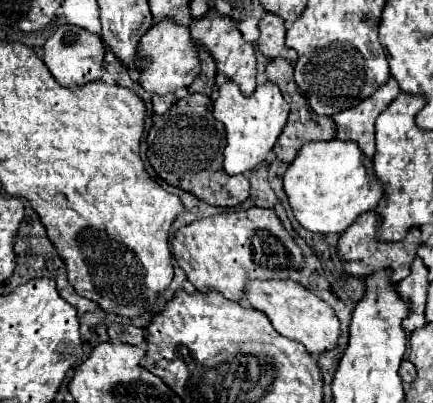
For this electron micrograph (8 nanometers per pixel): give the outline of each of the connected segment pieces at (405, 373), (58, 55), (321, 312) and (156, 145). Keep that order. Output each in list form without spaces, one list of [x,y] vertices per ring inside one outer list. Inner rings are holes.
[[[403,359],[401,361],[401,367],[399,367],[399,377],[401,377],[401,381],[405,381],[407,385],[415,379],[415,365],[409,361],[409,359]]]
[[[59,25],[43,45],[43,61],[47,69],[65,87],[97,81],[99,73],[105,71],[101,55],[103,55],[103,41],[97,35],[75,25]]]
[[[291,279],[249,281],[247,289],[245,289],[245,299],[253,309],[265,313],[271,319],[271,325],[275,327],[277,333],[281,333],[297,343],[303,343],[311,355],[319,355],[327,349],[337,347],[337,339],[341,333],[337,315],[325,301],[321,301],[317,295],[313,295],[303,285],[299,285]]]
[[[193,93],[177,99],[167,113],[155,117],[145,141],[151,167],[169,185],[193,193],[197,199],[215,207],[237,207],[249,197],[249,181],[243,175],[229,177],[221,167],[225,129],[213,117],[213,107],[205,103],[205,95]]]

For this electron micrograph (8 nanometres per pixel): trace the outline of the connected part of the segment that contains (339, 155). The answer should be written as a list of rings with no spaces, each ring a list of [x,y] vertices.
[[[315,141],[299,149],[283,175],[283,189],[295,219],[311,233],[343,233],[361,213],[375,209],[383,197],[377,177],[363,167],[363,153],[353,141]]]

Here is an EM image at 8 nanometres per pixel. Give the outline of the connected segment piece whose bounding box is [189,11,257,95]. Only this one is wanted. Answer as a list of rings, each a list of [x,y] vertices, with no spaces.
[[[209,11],[203,19],[193,21],[189,25],[189,31],[191,31],[191,37],[211,53],[211,57],[217,63],[217,73],[223,73],[227,79],[235,81],[243,95],[251,95],[255,91],[255,87],[257,87],[257,83],[255,83],[255,75],[257,75],[255,51],[253,51],[251,43],[243,41],[235,21],[231,21],[229,17],[219,15],[217,11]]]

